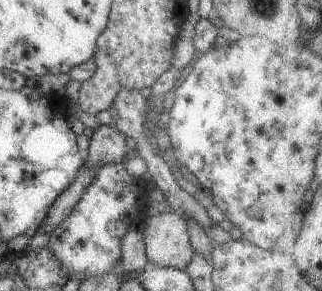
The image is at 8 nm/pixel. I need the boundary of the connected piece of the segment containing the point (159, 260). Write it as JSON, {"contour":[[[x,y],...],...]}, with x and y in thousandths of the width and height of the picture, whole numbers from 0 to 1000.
{"contour":[[[531,725],[497,739],[466,732],[447,766],[460,897],[497,921],[575,928],[606,859],[578,753]]]}

